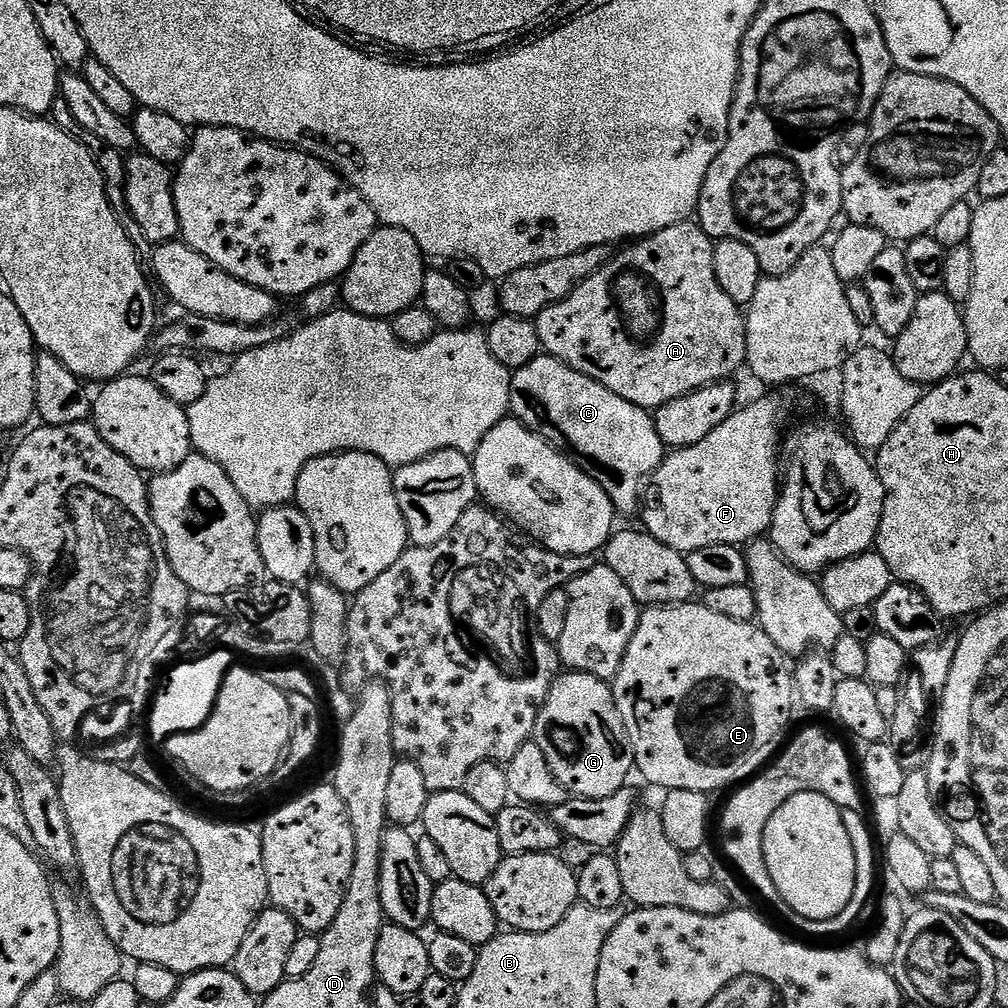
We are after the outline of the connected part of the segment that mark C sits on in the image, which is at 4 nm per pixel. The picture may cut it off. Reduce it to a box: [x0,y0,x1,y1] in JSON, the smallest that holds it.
[508,354,666,514]

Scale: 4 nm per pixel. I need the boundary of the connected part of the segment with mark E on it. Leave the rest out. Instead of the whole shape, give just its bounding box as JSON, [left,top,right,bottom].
[610,602,797,794]

